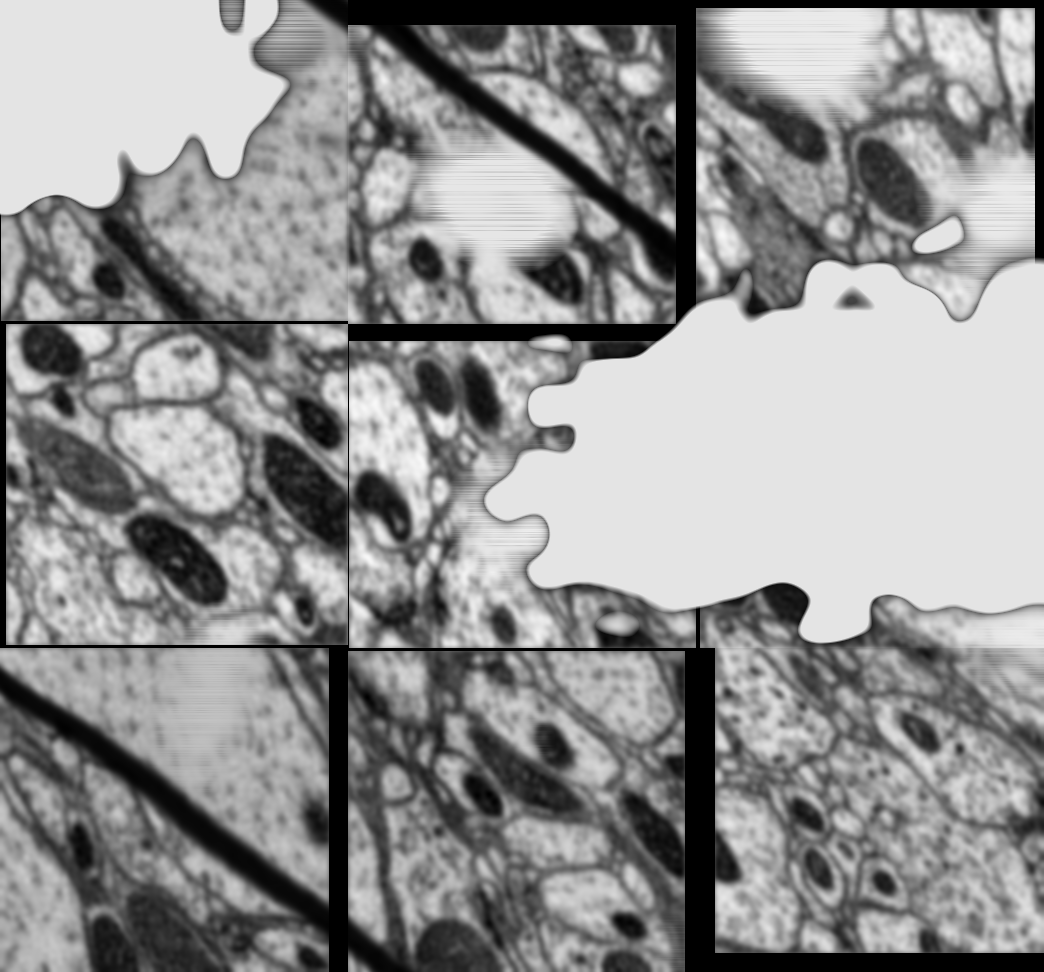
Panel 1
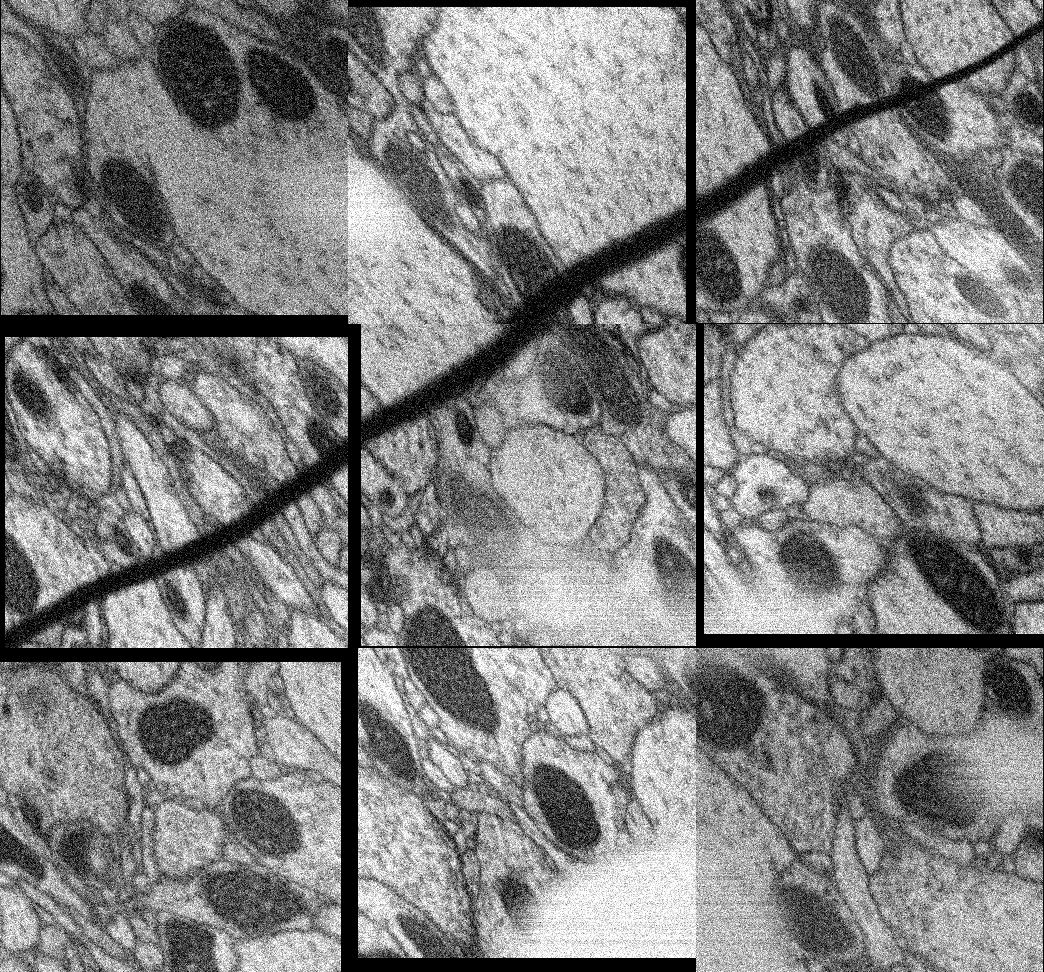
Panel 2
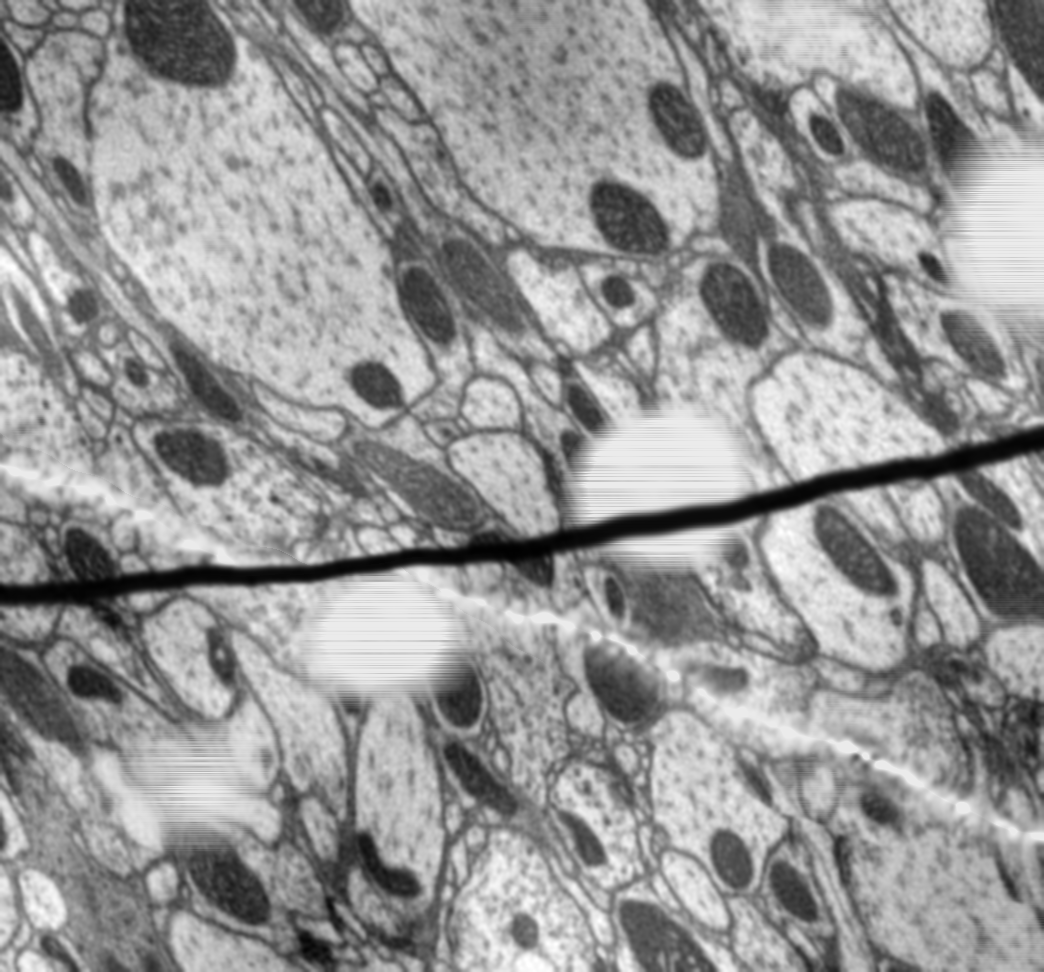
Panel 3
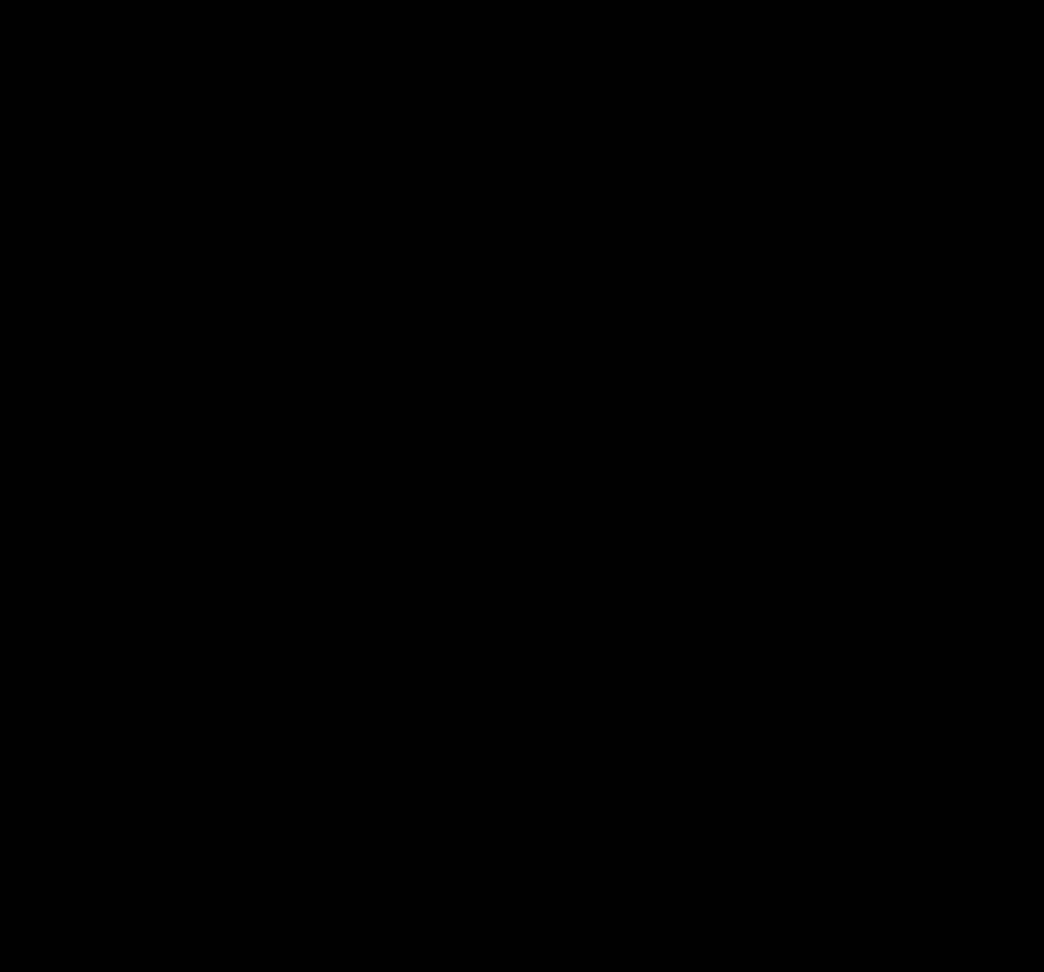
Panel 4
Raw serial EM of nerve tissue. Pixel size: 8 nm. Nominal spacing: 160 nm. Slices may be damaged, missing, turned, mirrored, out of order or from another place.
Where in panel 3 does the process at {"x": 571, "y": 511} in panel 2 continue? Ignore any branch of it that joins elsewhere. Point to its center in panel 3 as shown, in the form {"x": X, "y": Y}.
{"x": 512, "y": 475}

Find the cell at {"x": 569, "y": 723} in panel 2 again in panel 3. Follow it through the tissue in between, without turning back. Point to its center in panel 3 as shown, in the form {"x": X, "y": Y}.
{"x": 584, "y": 713}

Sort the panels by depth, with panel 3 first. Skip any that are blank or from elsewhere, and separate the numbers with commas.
3, 1, 2

